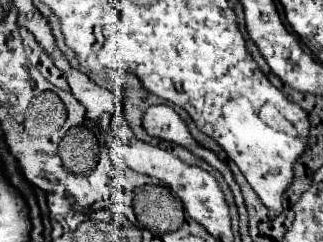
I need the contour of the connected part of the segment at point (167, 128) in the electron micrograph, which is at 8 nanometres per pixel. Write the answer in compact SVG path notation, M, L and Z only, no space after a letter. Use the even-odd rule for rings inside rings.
M154 105L154 107L148 107L148 111L144 113L144 129L152 137L166 139L166 141L172 141L172 143L178 143L178 145L190 149L194 155L196 153L214 153L214 151L202 147L190 135L184 119L170 105Z

